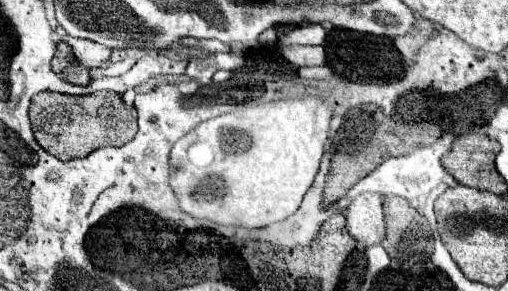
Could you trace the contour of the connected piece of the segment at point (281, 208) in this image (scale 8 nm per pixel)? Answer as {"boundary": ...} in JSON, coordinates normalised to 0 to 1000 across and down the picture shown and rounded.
{"boundary":[[[632,333],[557,340],[443,388],[392,423],[356,471],[333,526],[333,636],[352,691],[352,718],[388,753],[411,753],[459,780],[526,780],[577,739],[612,643],[648,457],[652,375]]]}

